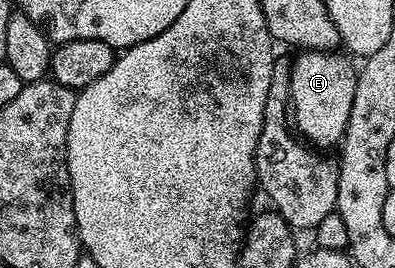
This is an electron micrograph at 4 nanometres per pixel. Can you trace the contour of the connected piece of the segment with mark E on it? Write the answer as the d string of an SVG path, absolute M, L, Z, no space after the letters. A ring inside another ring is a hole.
M301 49L297 54L296 59L291 59L288 75L290 118L295 133L316 148L339 147L350 120L350 107L354 104L357 67L352 67L353 59L347 53L336 50Z

